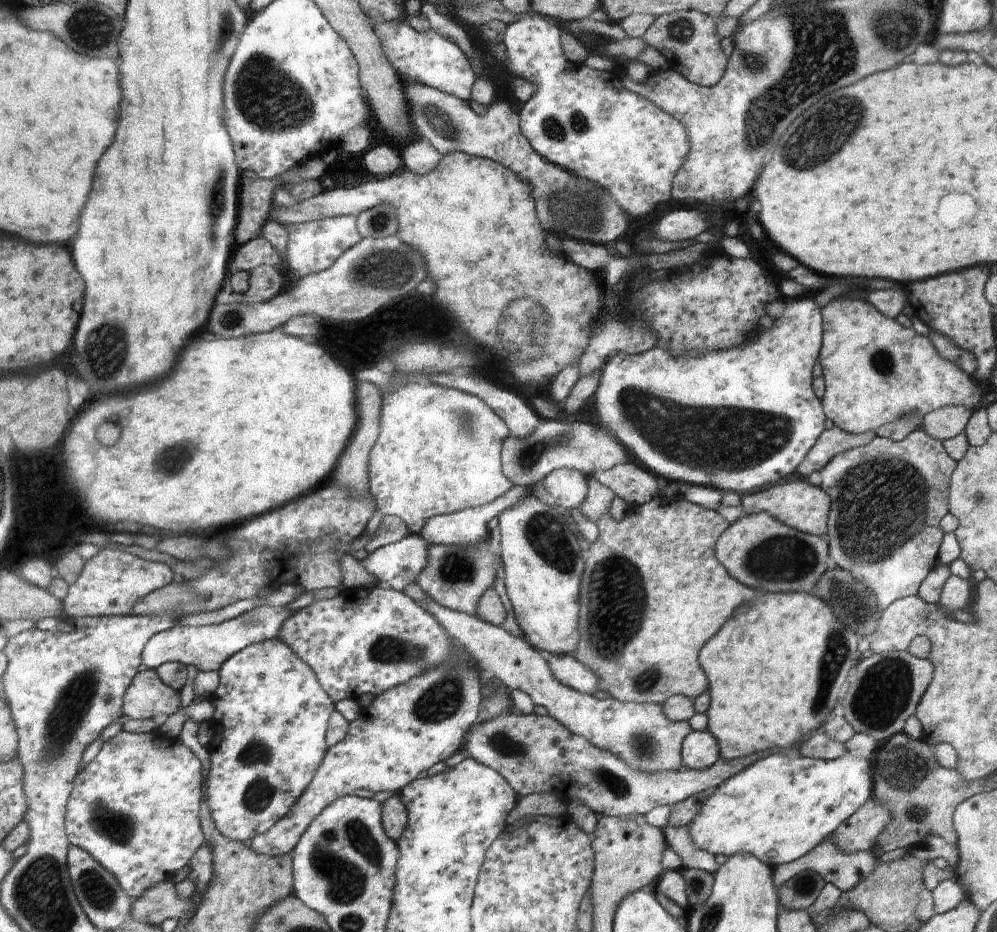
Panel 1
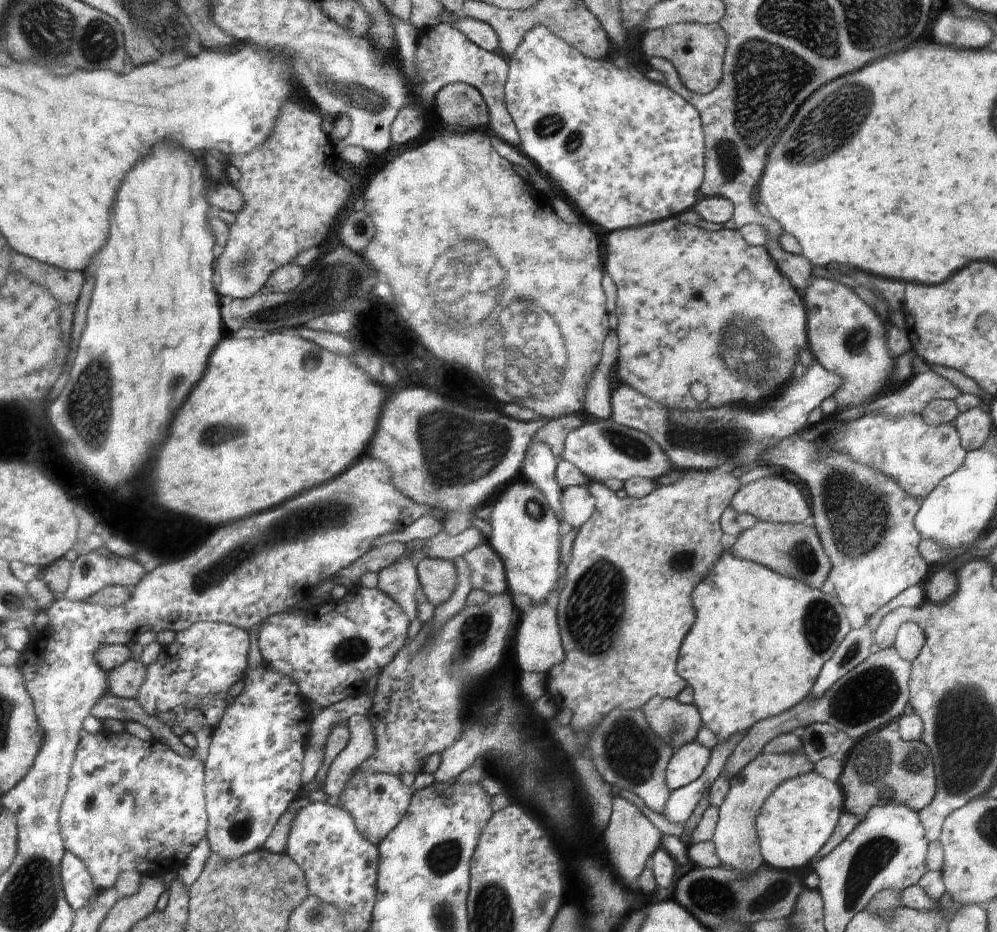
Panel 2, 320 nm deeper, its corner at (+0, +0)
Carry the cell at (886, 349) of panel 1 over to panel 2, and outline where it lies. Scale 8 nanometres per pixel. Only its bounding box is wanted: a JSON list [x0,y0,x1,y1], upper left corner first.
[805,276,894,409]

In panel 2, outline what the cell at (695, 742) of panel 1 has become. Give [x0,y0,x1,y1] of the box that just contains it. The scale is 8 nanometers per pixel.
[666,741,712,792]

